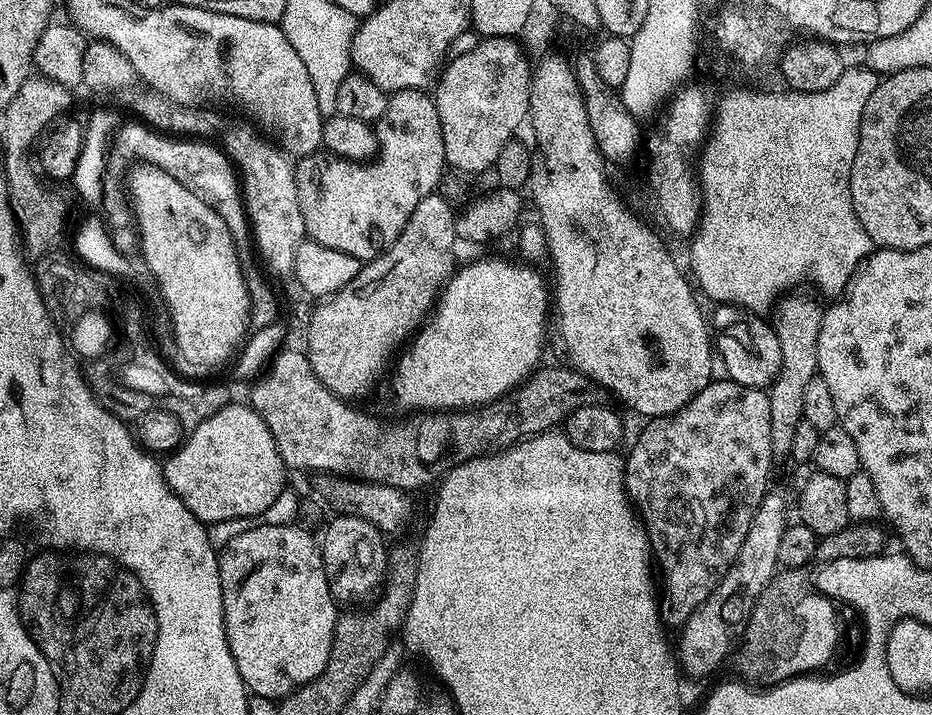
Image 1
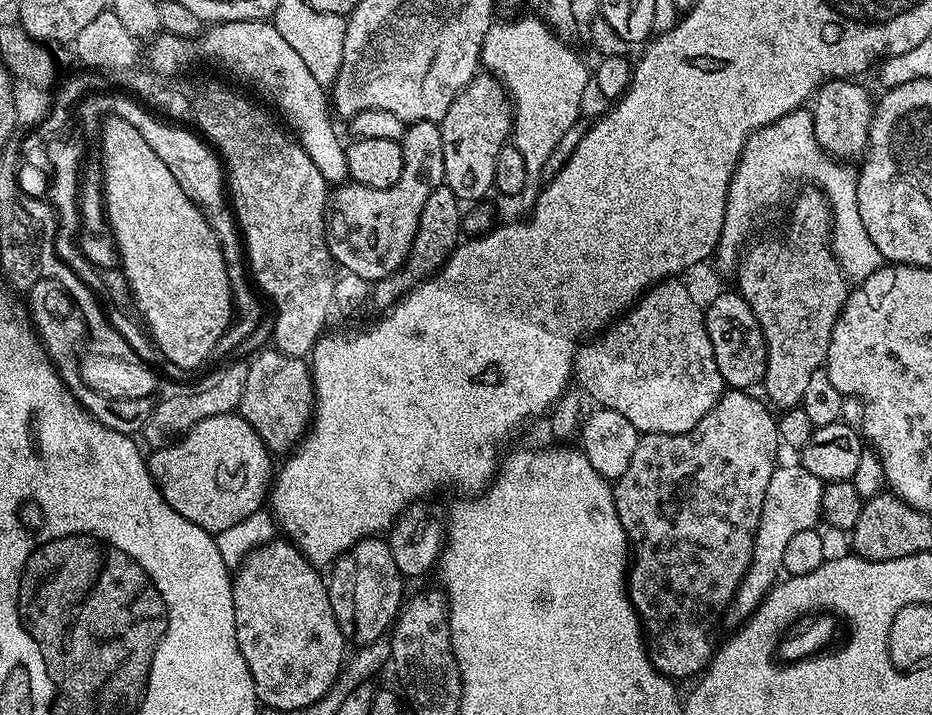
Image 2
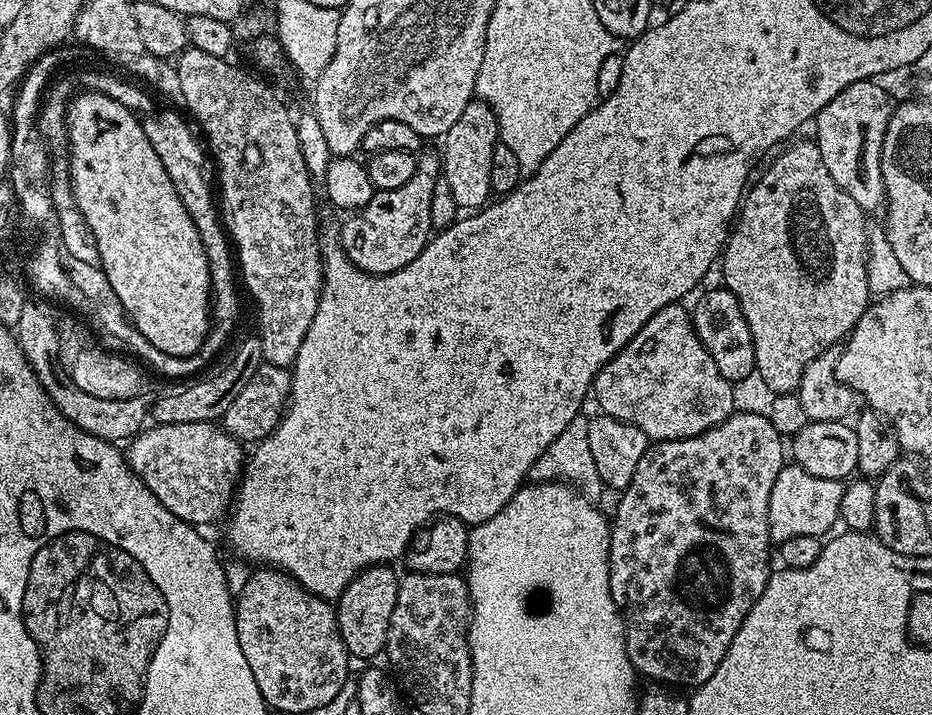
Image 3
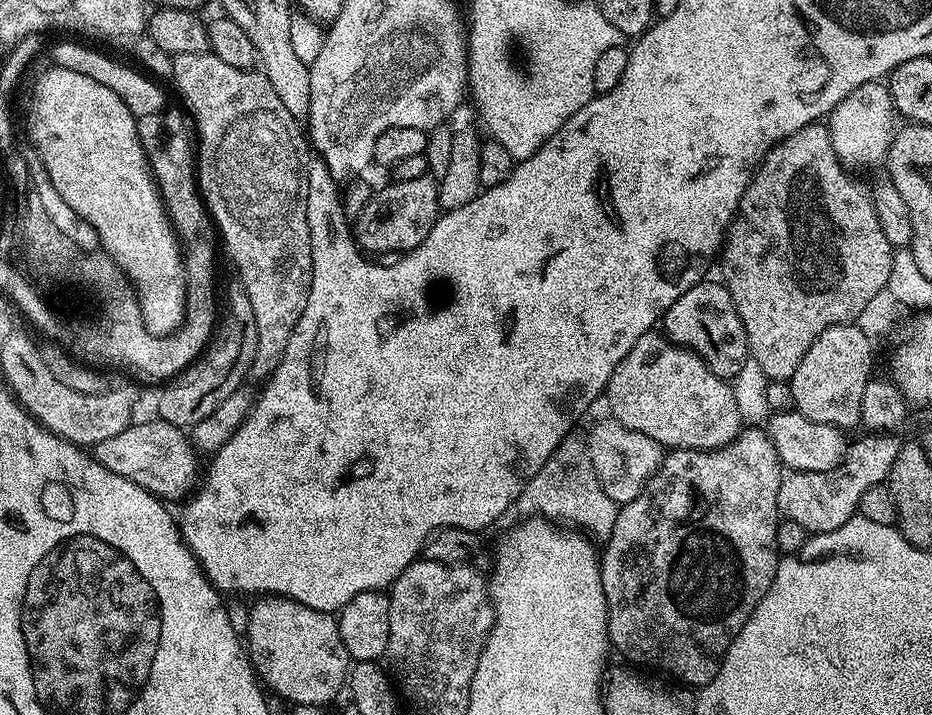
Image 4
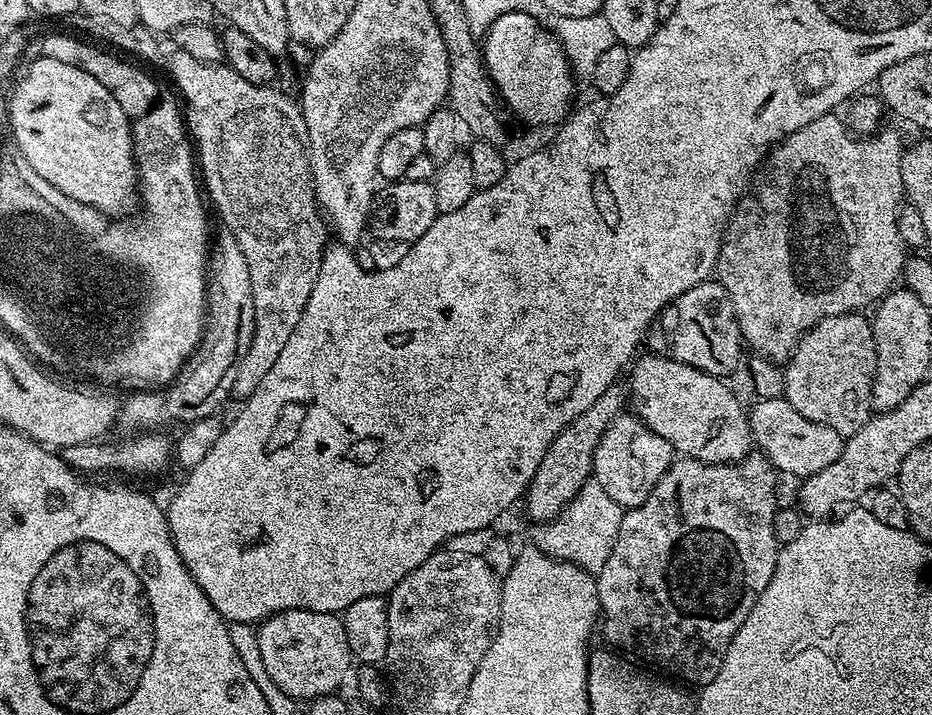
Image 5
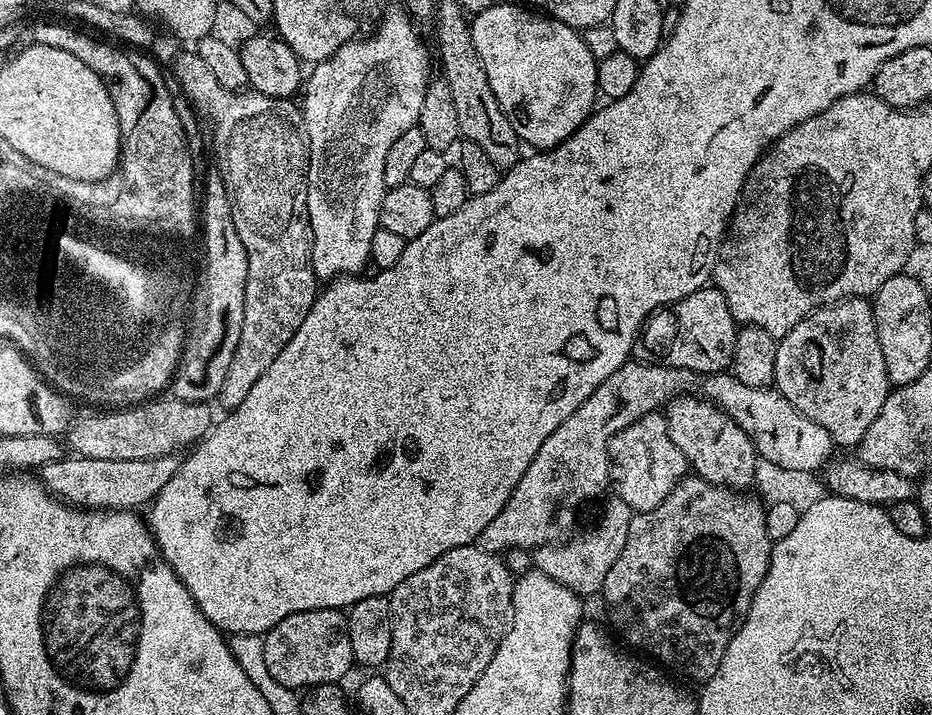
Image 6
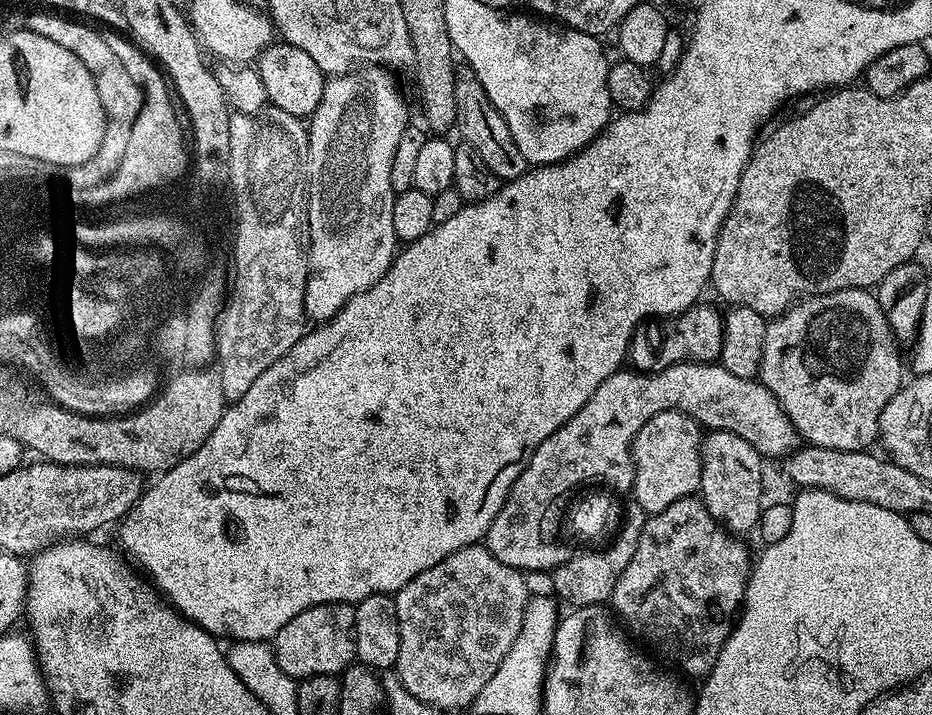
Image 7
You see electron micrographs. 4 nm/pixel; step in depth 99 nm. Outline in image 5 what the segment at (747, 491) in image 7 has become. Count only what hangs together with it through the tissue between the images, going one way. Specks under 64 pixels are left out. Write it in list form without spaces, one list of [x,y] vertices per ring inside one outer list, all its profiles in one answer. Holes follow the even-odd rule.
[[[641,355],[631,365],[632,377],[628,380],[629,389],[627,388],[631,411],[639,416],[647,428],[654,430],[654,434],[662,434],[662,438],[666,438],[666,442],[670,442],[670,446],[681,457],[701,460],[707,464],[735,464],[753,451],[748,412],[740,405],[739,398],[724,385],[727,383],[721,377],[711,376],[694,366],[686,366],[665,356],[647,355]]]

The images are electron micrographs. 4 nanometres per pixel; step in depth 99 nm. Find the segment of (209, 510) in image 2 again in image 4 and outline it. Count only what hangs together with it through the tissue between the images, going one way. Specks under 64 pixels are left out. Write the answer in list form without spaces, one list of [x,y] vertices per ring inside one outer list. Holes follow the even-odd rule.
[[[159,418],[151,419],[141,424],[140,421],[133,422],[129,428],[122,430],[122,434],[114,434],[114,438],[106,438],[106,442],[95,444],[96,461],[106,466],[106,470],[114,470],[114,474],[122,474],[122,478],[142,486],[160,500],[183,501],[197,491],[202,476],[202,464],[200,468],[196,461],[197,449],[185,429],[175,428],[170,422]]]

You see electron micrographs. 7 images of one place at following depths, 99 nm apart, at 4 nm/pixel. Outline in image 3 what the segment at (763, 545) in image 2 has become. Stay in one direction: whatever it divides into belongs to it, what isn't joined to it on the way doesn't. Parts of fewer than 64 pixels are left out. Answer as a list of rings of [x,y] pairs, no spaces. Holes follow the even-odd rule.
[[[794,462],[785,463],[784,468],[778,474],[774,482],[774,490],[770,490],[770,534],[773,545],[778,546],[786,542],[786,538],[798,538],[801,534],[823,537],[824,532],[831,533],[832,527],[837,526],[840,520],[840,507],[845,489],[845,481],[831,480],[830,478],[818,478],[806,470],[802,470]]]

